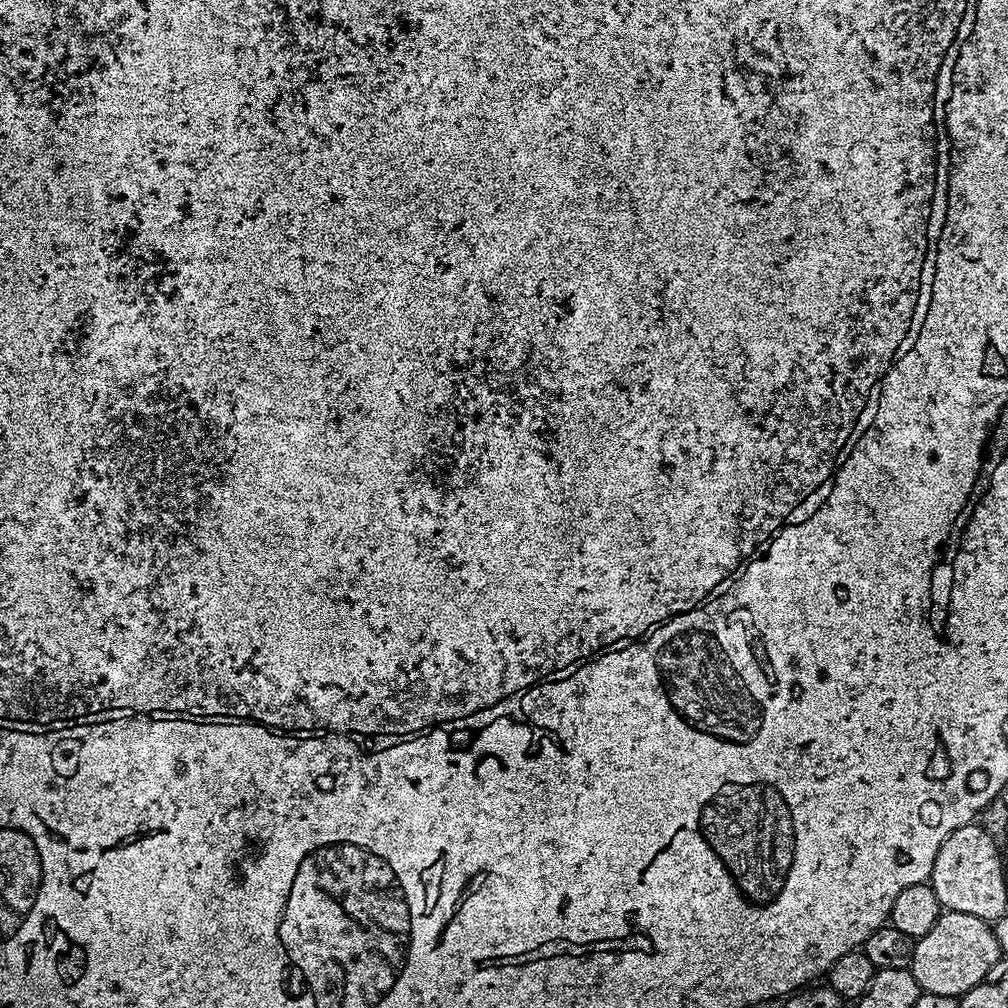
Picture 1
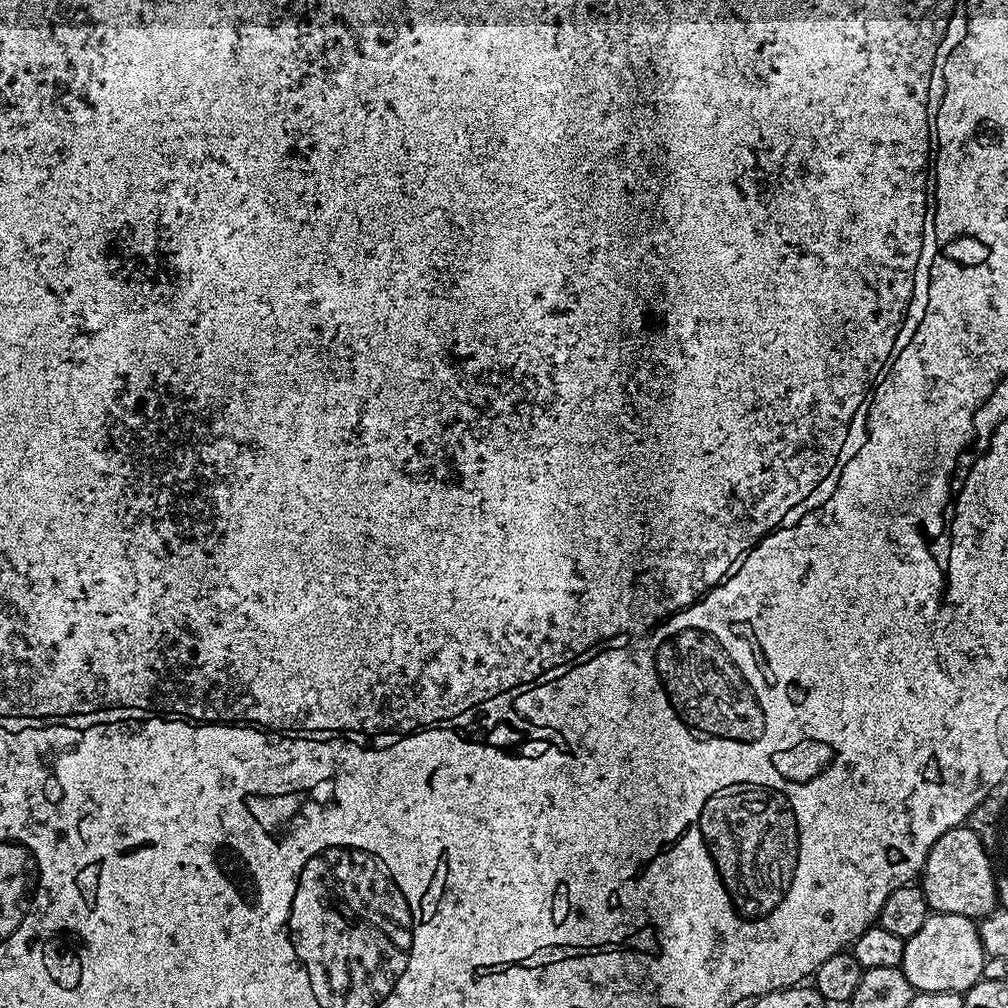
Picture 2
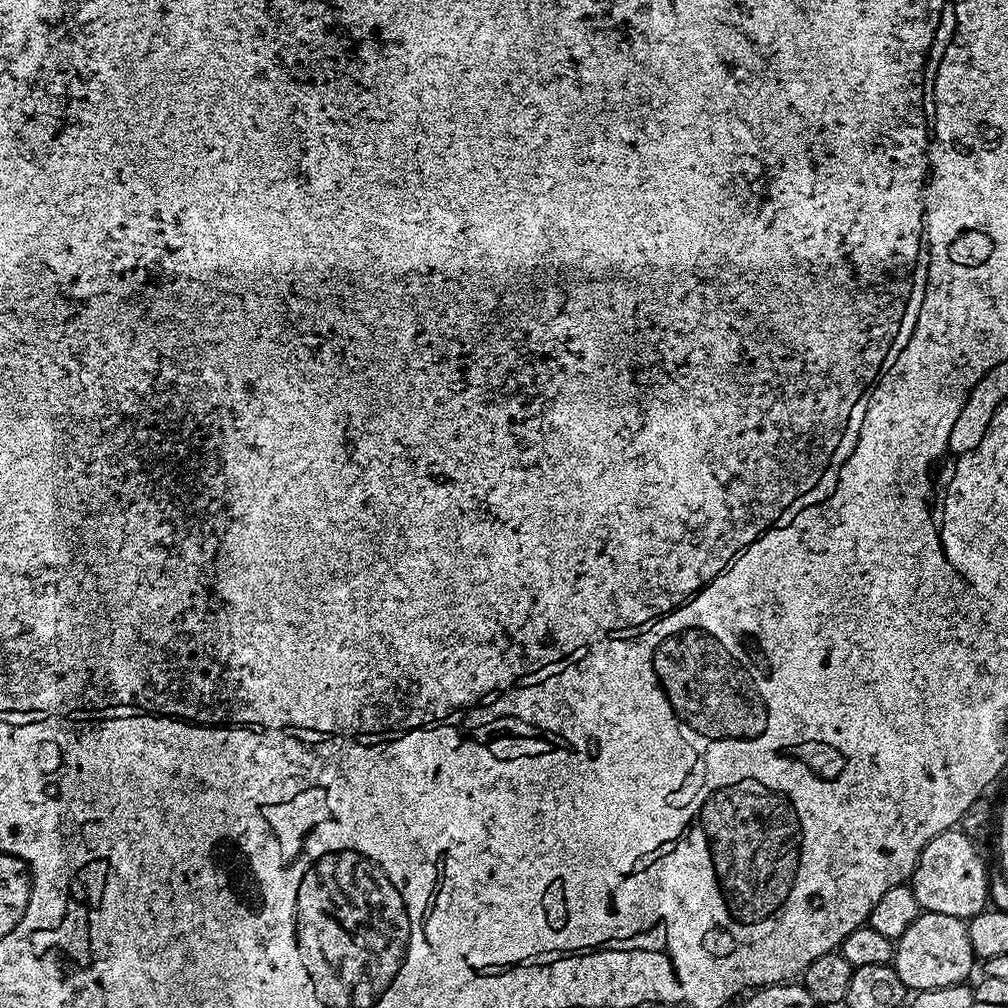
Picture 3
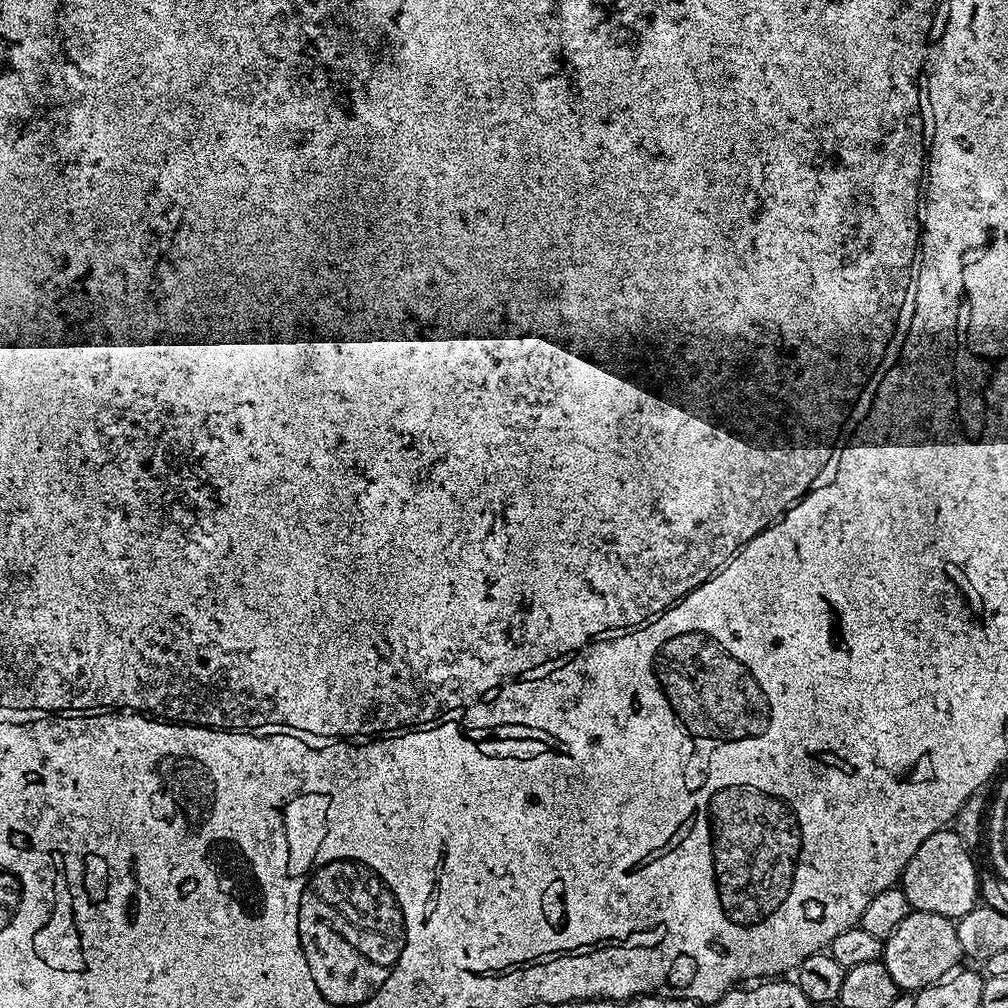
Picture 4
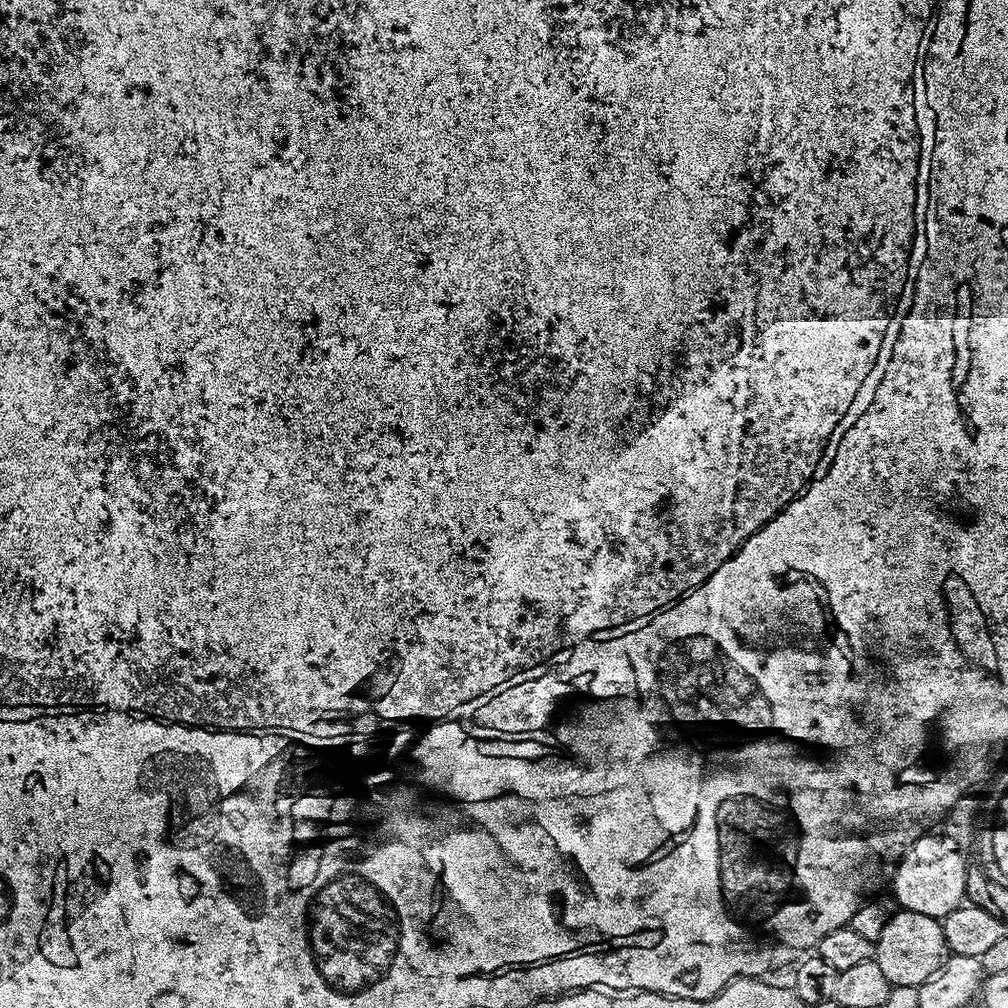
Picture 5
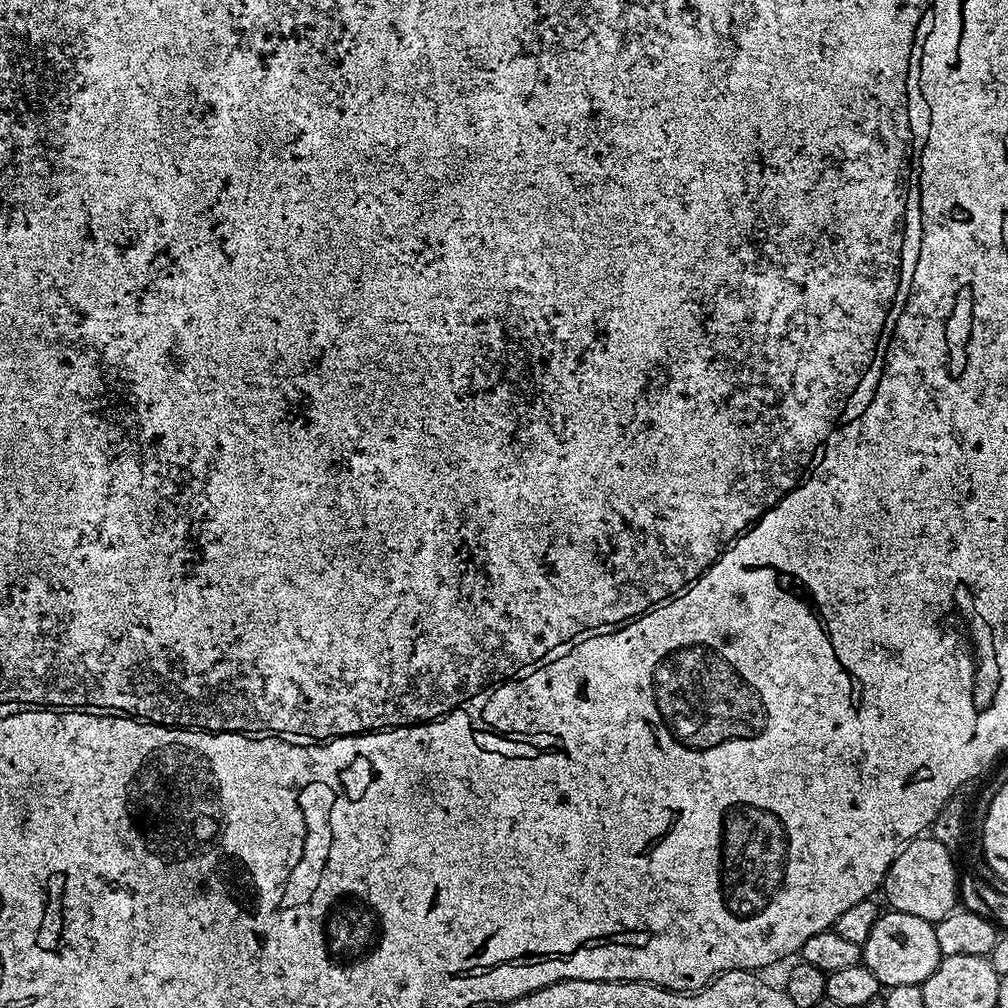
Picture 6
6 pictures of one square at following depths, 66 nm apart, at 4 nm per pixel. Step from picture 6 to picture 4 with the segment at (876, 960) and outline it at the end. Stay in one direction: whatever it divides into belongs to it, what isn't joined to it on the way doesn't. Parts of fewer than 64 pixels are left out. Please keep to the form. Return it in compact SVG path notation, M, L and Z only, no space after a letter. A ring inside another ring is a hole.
M909 911L908 916L898 922L894 934L884 941L882 959L886 970L890 970L890 978L894 978L902 990L919 990L939 984L962 960L956 925L942 914Z

